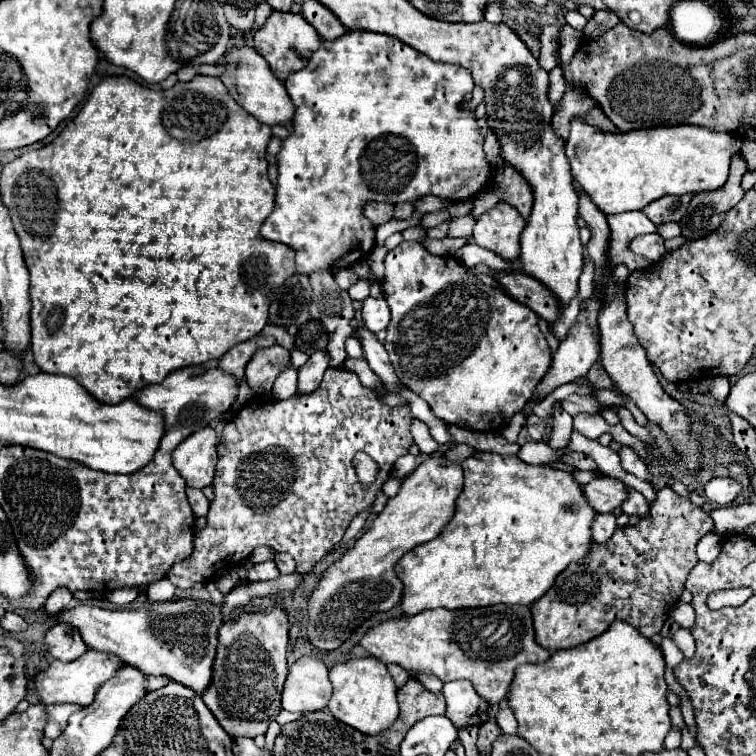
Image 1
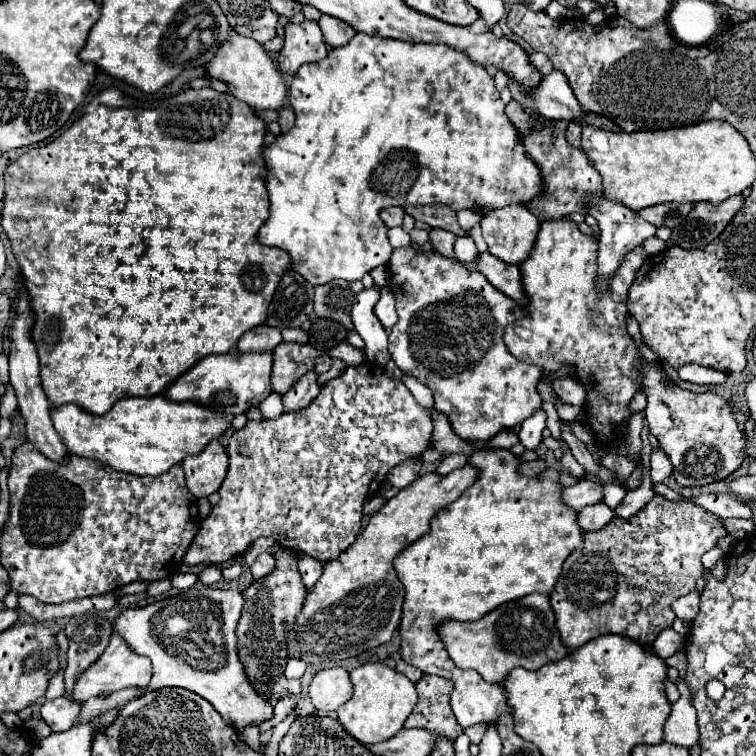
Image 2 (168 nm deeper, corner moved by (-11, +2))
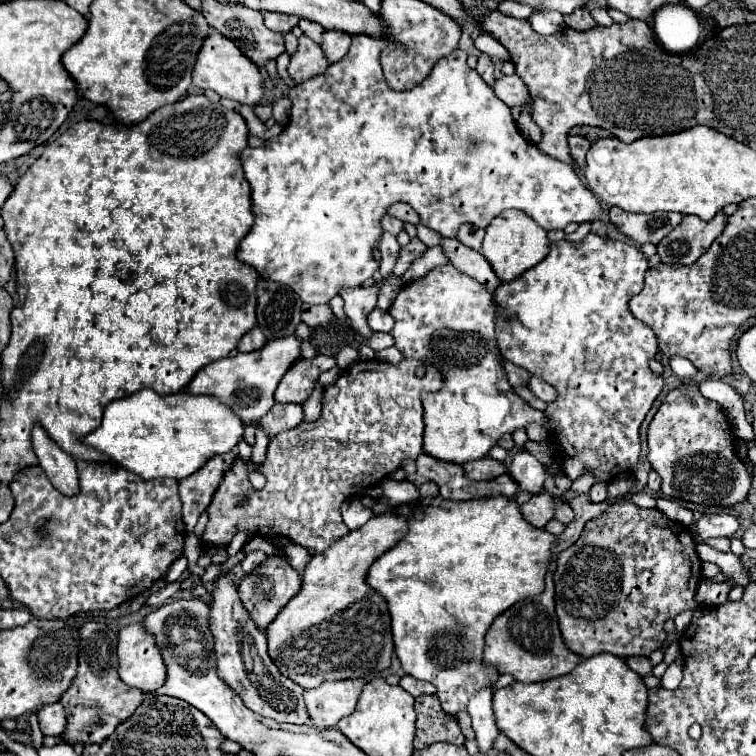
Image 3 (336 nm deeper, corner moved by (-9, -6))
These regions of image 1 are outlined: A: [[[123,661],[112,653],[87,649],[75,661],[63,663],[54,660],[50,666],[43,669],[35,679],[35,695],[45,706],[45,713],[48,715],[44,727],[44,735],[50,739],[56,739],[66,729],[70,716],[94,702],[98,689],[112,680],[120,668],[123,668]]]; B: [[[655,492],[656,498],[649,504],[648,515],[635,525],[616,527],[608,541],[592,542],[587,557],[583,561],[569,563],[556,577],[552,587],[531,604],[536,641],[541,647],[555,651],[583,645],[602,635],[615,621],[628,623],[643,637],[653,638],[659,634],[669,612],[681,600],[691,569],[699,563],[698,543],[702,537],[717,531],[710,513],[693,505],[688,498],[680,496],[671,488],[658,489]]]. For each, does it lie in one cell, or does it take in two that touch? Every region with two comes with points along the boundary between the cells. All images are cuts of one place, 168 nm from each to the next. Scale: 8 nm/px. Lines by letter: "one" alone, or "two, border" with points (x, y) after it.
A: two, border (45, 706), (53, 703), (74, 703), (85, 707)
B: one

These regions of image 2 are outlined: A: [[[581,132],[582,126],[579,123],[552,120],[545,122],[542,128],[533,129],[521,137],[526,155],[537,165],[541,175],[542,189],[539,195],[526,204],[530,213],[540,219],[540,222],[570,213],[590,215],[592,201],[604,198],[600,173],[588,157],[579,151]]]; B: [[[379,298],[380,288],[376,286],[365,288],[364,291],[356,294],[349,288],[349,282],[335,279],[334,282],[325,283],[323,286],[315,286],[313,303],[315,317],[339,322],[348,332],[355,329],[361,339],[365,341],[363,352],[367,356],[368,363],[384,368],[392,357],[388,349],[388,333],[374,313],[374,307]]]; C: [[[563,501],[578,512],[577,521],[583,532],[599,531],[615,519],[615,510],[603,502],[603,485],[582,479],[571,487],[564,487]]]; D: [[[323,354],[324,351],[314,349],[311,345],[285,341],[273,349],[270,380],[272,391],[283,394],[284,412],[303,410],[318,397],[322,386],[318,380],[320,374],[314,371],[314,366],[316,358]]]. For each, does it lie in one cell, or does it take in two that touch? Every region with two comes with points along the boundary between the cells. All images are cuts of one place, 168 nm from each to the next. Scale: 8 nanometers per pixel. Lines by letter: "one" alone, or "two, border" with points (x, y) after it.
A: two, border (568, 122), (564, 130), (565, 139), (578, 150)
B: two, border (356, 294), (350, 309), (351, 325), (354, 328)
C: two, border (604, 502), (596, 502), (589, 506), (584, 506), (577, 511)
D: two, border (313, 370), (306, 372), (283, 394)

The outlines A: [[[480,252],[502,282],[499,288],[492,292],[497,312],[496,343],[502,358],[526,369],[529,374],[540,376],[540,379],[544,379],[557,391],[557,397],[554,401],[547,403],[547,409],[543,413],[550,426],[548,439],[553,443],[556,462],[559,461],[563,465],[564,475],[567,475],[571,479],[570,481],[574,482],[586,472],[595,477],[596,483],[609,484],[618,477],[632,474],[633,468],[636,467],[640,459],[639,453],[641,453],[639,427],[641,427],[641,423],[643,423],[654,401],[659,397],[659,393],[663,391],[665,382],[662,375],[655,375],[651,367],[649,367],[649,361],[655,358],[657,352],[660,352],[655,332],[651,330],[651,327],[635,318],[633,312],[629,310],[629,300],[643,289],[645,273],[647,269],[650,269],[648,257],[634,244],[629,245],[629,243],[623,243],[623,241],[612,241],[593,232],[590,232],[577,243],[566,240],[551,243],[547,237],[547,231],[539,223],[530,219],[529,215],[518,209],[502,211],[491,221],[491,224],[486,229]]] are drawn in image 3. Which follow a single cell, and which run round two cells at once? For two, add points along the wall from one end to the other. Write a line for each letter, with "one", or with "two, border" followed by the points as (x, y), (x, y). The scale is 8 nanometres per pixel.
A: two, border (551, 243), (548, 254), (534, 266), (531, 266), (513, 280), (502, 282)

